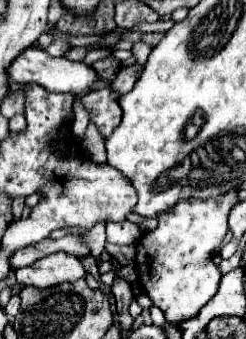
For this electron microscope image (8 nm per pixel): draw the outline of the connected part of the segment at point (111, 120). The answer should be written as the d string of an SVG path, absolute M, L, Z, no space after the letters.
M102 88L102 90L94 90L94 92L86 94L82 98L82 104L90 114L90 122L96 124L96 128L104 140L122 122L122 108L110 88Z

